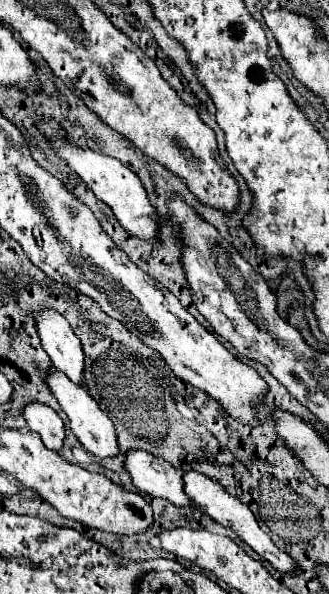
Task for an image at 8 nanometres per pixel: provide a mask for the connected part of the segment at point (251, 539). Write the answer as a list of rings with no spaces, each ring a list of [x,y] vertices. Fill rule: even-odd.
[[[188,471],[188,473],[182,473],[182,481],[184,481],[184,493],[194,501],[194,505],[202,511],[202,513],[206,513],[210,519],[214,519],[216,523],[220,523],[220,525],[224,525],[224,527],[230,527],[246,545],[250,545],[262,559],[266,559],[268,563],[272,563],[272,567],[274,569],[278,569],[278,571],[282,571],[282,573],[290,573],[290,571],[294,571],[294,561],[292,561],[292,557],[288,557],[284,551],[280,551],[274,543],[272,543],[272,539],[262,531],[262,527],[258,525],[258,519],[256,519],[256,515],[250,511],[250,507],[248,505],[244,505],[238,497],[234,497],[234,495],[230,495],[228,491],[224,491],[224,487],[216,481],[216,479],[210,479],[210,477],[206,477],[206,475],[202,475],[202,473],[196,473],[196,471]]]

